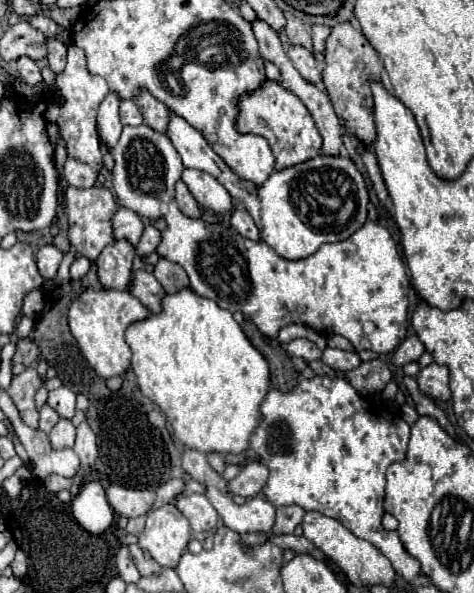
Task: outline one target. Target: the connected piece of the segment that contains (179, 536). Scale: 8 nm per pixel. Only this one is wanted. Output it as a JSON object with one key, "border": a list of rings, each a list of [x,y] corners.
{"border":[[[172,503],[152,509],[146,515],[146,527],[138,537],[138,545],[162,567],[176,567],[188,541],[190,523]]]}

